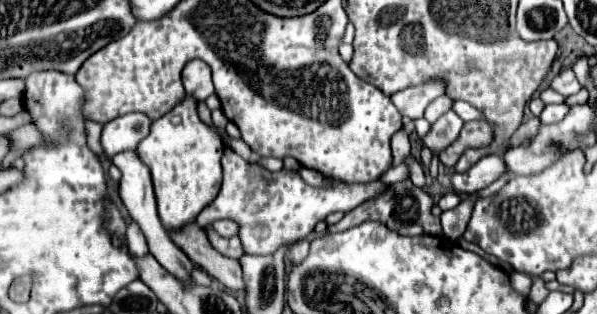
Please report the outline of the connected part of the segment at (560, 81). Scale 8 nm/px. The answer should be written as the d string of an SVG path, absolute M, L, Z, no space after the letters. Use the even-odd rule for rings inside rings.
M563 68L559 72L559 76L553 78L551 88L557 90L559 94L563 94L563 96L571 96L571 94L577 94L581 90L581 84L577 82L577 78L575 78L575 74L573 74L571 68Z

